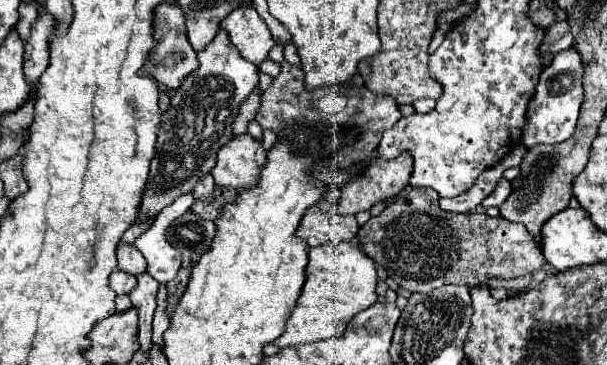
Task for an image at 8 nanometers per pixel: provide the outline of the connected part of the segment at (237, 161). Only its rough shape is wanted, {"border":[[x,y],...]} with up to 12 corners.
{"border":[[250,134],[218,150],[210,174],[218,188],[258,184],[266,154]]}

